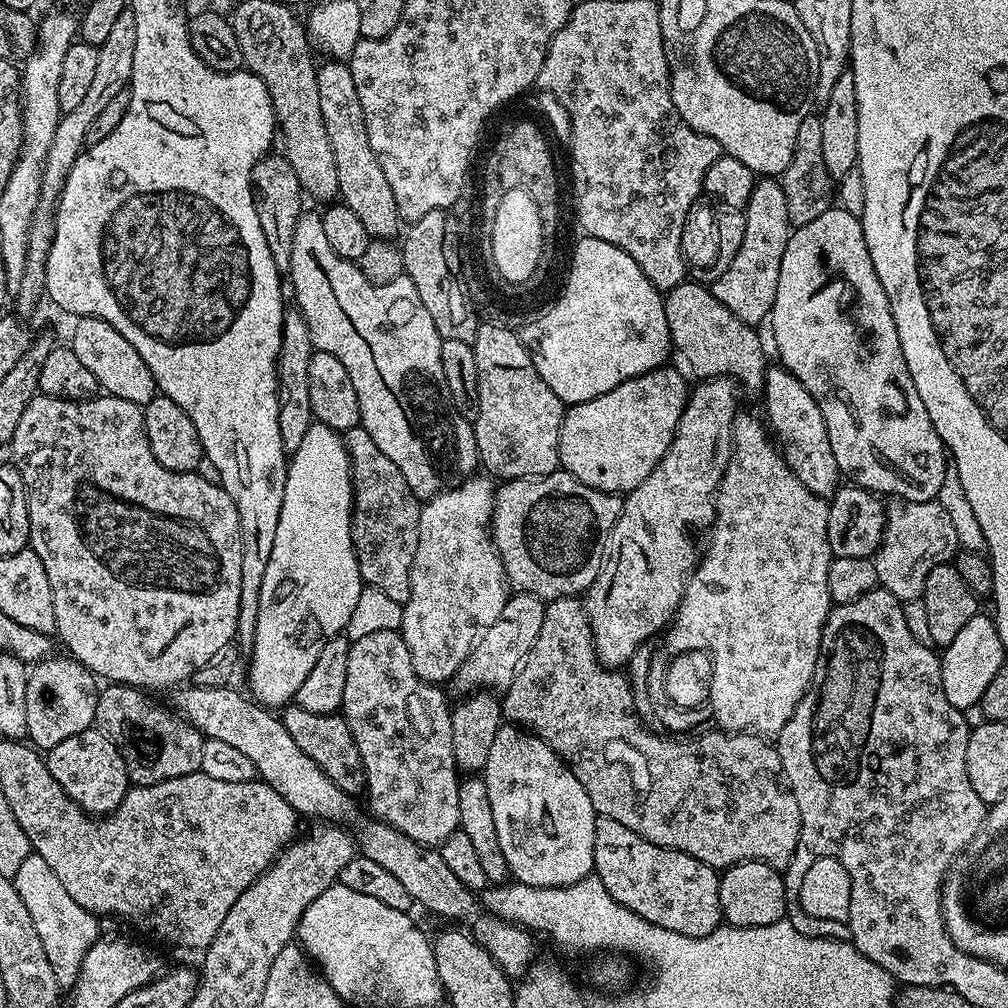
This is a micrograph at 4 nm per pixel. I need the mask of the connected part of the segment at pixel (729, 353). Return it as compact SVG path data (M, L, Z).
M691 282L674 286L664 296L664 309L668 319L668 329L672 332L675 351L680 351L688 359L688 364L697 372L697 377L726 376L756 389L763 385L766 361L764 361L764 348L756 337L757 329L751 324L742 322L734 314L730 314L730 310L726 310L726 306L722 306L722 302L718 302L718 298L712 295L711 287L704 285L703 288L702 285L691 284Z

